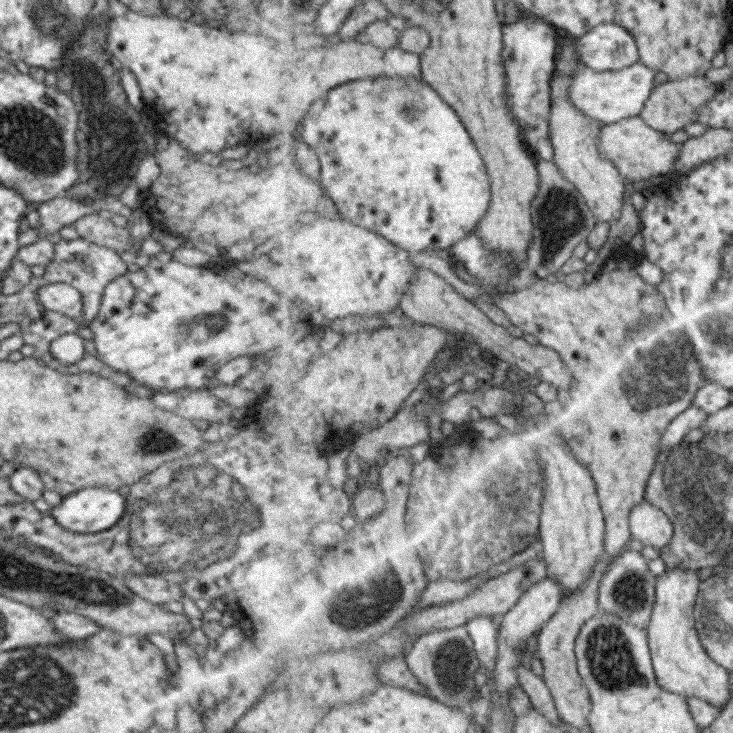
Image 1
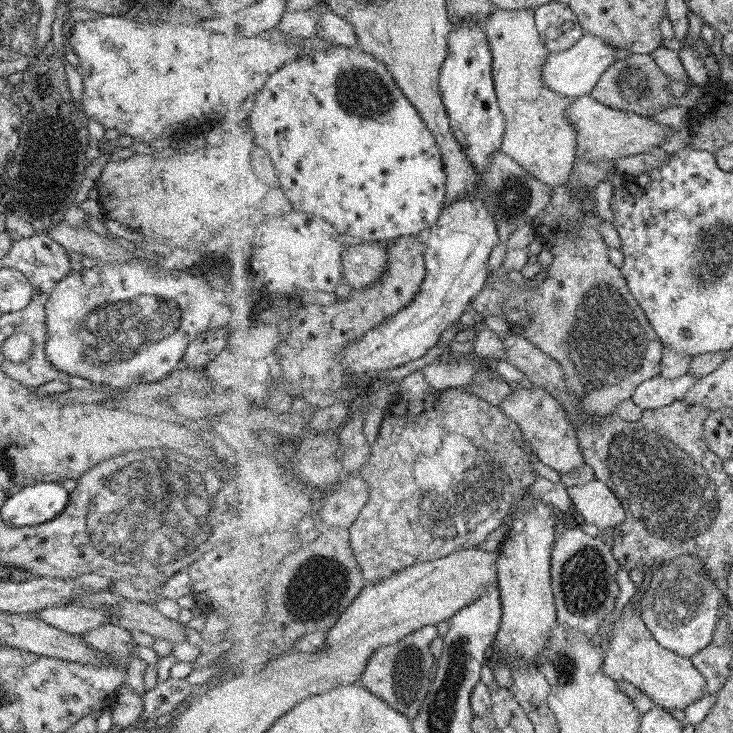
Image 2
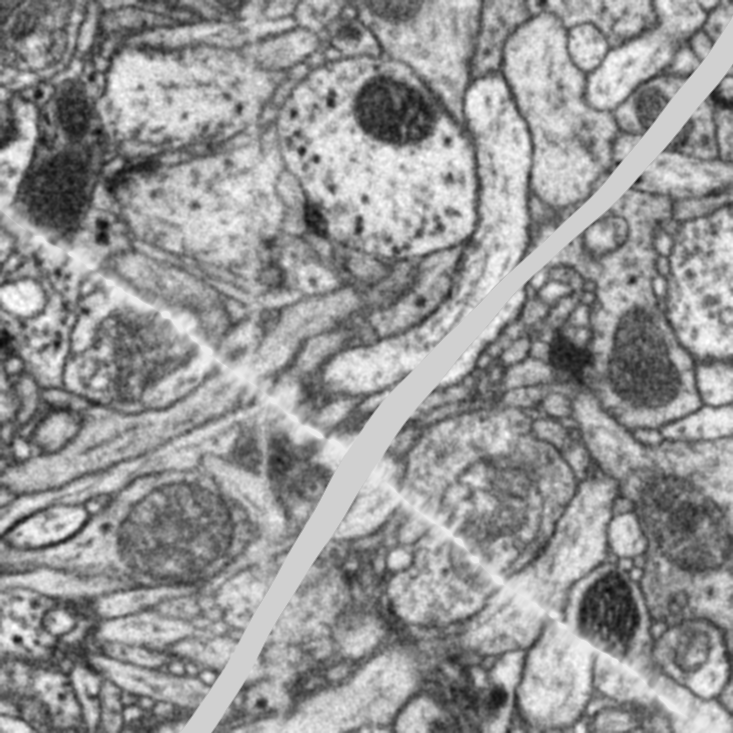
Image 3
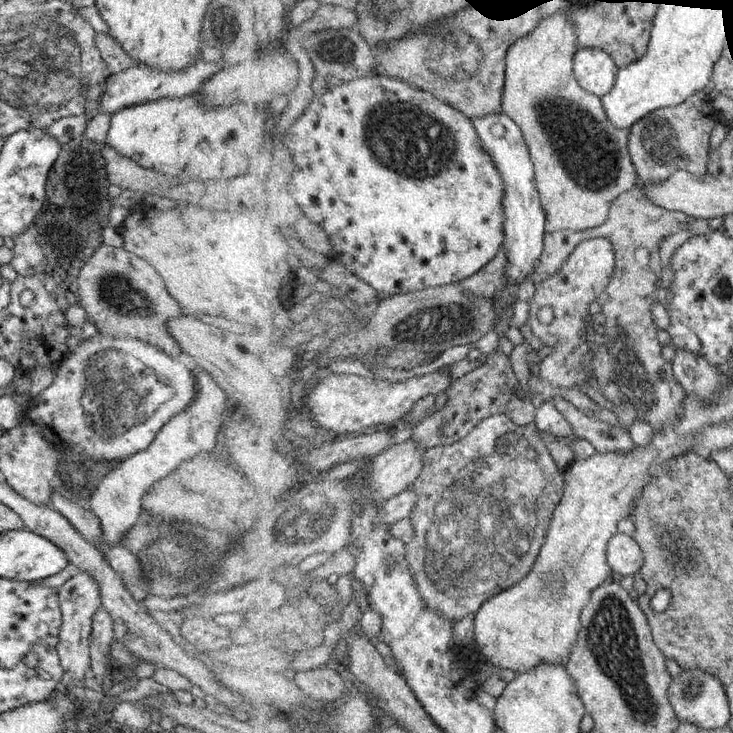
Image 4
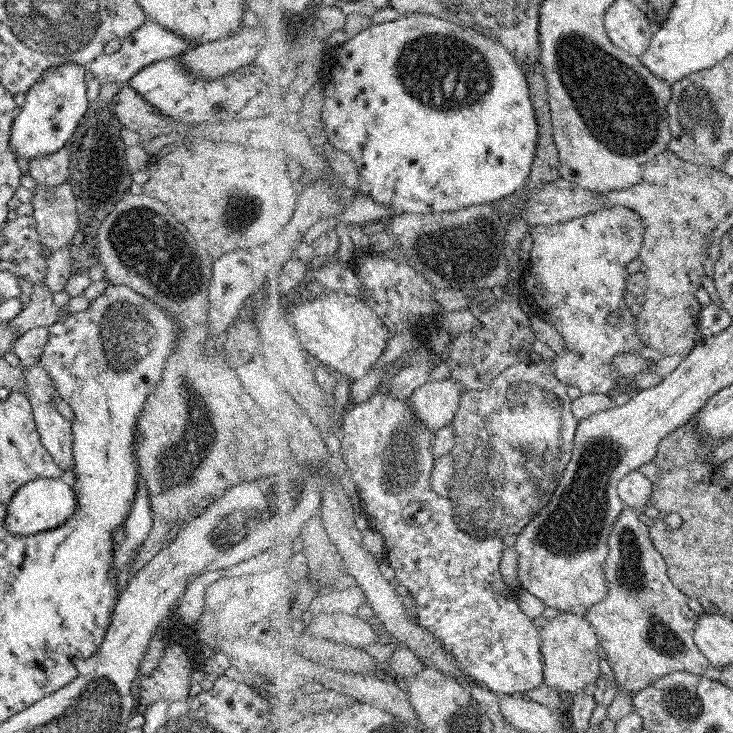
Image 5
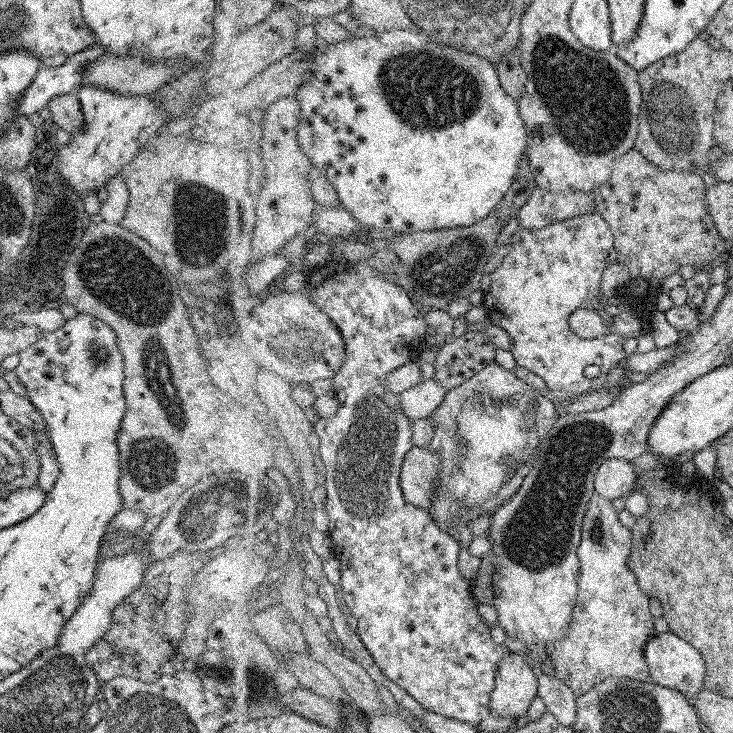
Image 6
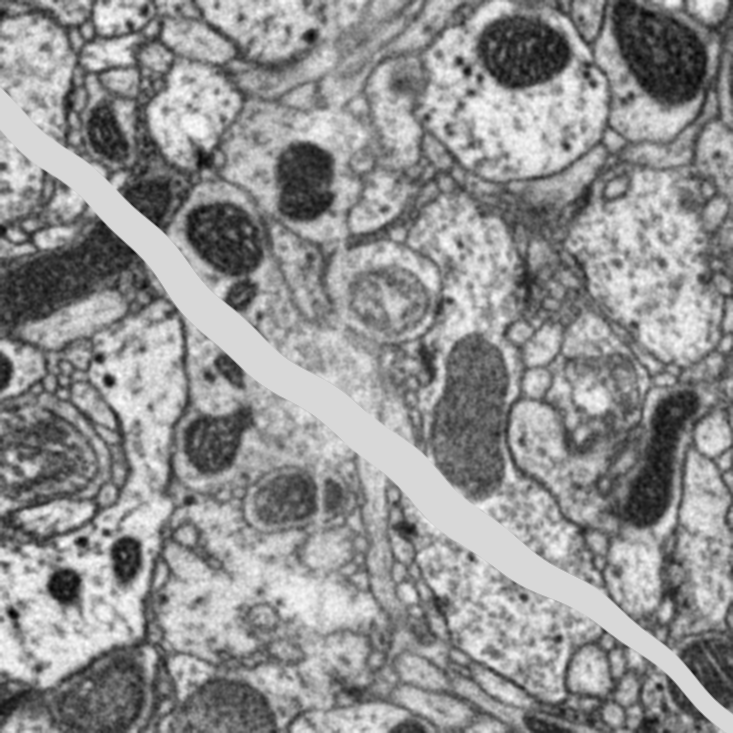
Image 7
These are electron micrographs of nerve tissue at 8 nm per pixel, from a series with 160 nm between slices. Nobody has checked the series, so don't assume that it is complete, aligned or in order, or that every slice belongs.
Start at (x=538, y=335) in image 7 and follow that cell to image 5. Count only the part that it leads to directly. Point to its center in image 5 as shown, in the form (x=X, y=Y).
(x=436, y=406)

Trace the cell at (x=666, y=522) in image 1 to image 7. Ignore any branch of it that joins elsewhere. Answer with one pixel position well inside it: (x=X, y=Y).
(x=714, y=436)

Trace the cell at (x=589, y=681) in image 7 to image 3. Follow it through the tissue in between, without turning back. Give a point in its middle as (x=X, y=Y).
(x=558, y=684)

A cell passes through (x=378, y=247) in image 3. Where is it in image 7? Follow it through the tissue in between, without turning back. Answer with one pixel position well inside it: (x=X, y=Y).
(x=516, y=92)

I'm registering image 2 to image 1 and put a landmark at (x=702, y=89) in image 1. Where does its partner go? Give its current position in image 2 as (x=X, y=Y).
(x=646, y=65)

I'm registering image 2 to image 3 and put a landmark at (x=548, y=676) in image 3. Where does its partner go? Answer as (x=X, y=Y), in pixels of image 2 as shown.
(x=515, y=635)

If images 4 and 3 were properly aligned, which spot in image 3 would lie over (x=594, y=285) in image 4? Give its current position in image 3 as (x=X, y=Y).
(x=601, y=271)

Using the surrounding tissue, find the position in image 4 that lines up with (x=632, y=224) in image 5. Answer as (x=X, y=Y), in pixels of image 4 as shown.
(x=606, y=262)

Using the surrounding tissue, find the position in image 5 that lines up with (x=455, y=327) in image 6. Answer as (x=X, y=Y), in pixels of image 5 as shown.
(x=487, y=312)

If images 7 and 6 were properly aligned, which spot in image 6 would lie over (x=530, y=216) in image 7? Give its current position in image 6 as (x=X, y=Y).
(x=438, y=269)

